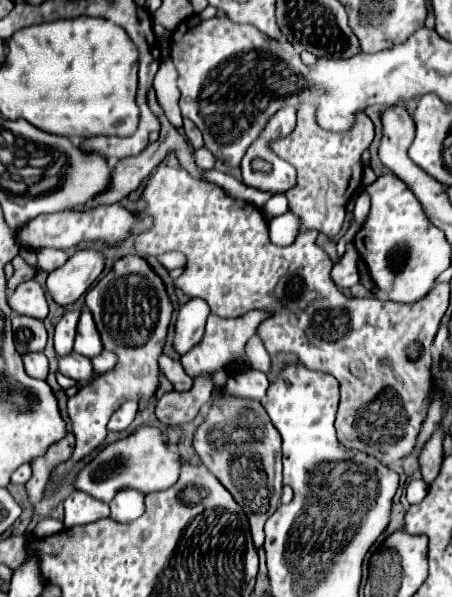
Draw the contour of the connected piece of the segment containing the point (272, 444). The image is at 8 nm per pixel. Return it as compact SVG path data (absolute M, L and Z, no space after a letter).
M218 388L212 394L212 410L206 422L194 434L194 448L202 460L202 464L220 480L220 484L234 496L234 500L242 506L250 520L250 532L254 538L256 548L264 542L264 522L276 512L280 506L282 496L282 450L280 450L280 434L272 426L270 416L254 400L240 400L240 398L222 398L218 396Z

